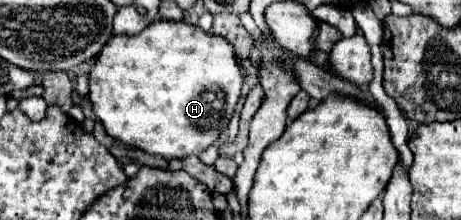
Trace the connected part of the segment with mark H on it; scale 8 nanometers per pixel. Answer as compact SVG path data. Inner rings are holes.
M156 20L140 34L112 36L90 70L88 98L94 114L100 118L112 138L126 146L134 146L148 154L158 154L170 160L200 154L220 138L236 108L244 100L242 84L244 72L240 70L234 46L226 38L204 32L202 28L182 20Z

